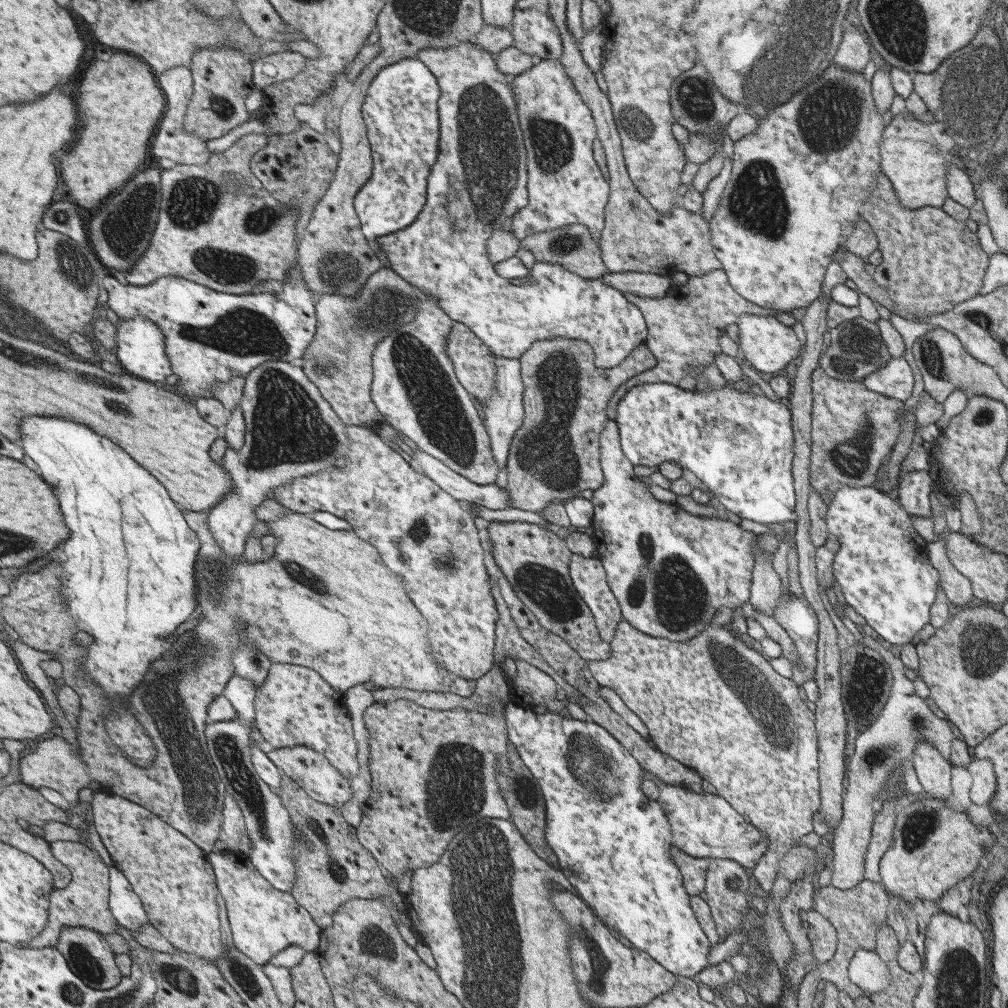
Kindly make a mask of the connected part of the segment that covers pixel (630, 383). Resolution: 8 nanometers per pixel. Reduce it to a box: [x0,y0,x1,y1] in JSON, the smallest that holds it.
[605,269,778,421]

